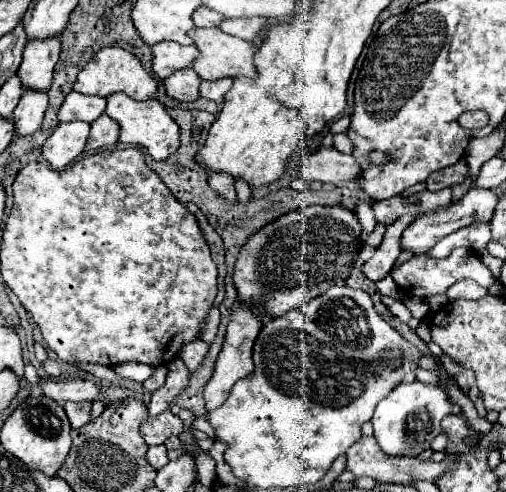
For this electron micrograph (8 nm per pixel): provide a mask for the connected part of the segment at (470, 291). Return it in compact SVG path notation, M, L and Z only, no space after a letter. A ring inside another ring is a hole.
M461 280L457 284L453 284L453 288L449 288L449 300L455 300L455 298L465 298L465 300L479 300L483 296L489 294L489 288L483 288L479 286L477 282L473 280Z

